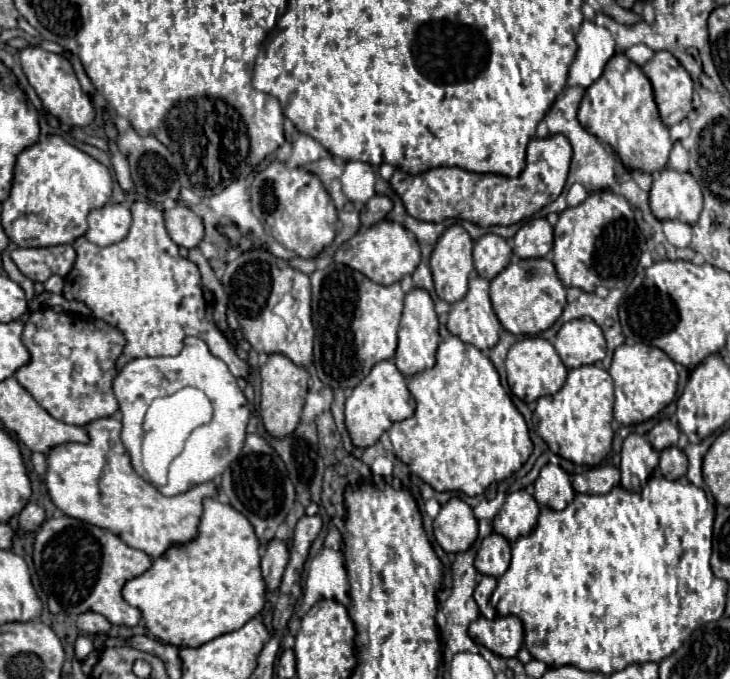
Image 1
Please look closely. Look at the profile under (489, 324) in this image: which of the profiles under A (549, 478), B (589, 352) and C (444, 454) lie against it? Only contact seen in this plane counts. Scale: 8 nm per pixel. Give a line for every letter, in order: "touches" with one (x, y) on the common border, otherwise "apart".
A: apart
B: apart
C: touches (468, 343)

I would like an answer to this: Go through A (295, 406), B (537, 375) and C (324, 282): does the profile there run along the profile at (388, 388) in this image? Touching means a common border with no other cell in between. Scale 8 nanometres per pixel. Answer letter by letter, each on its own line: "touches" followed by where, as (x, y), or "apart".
A: apart
B: apart
C: touches (369, 372)

